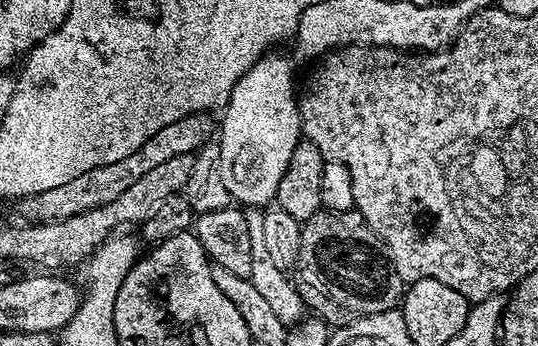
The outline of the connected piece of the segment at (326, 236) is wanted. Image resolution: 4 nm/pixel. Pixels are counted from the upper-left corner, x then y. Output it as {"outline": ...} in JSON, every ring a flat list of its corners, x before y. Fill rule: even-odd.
{"outline":[[321,208,320,212,315,213,309,221,303,222,300,231,300,250,298,251,294,269,295,272,300,272,297,277,294,277,294,284,296,288,300,290,300,298,303,299,305,306,307,306,309,310,316,309,316,311,314,311,315,316,332,327,339,327,351,321,354,317,365,317,366,315,381,313,387,309,397,308,398,302,402,297,402,282,400,276,396,274,396,269,392,266,392,262,389,261,387,252,377,239,376,233,366,223,366,219,363,215,356,212,355,208,346,211,332,211]]}

